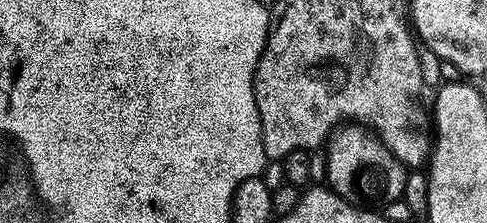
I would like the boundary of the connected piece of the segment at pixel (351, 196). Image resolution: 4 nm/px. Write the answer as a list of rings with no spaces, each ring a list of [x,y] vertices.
[[[340,126],[331,133],[326,145],[326,187],[345,200],[372,200],[375,206],[388,200],[401,200],[408,169],[382,144],[378,136],[362,126]]]

